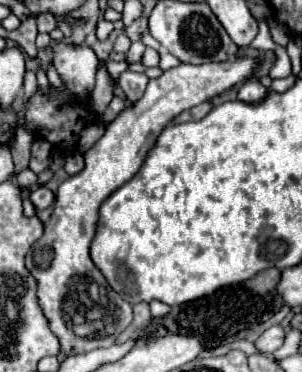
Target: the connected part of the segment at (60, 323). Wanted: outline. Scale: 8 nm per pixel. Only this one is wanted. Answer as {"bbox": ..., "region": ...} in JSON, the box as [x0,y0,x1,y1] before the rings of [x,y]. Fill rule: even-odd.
{"bbox":[27,56,257,356],"region":[[[237,56],[237,60],[227,60],[223,64],[179,64],[177,68],[163,72],[161,78],[149,80],[143,98],[135,102],[135,106],[125,108],[107,128],[105,136],[87,150],[85,168],[59,186],[55,210],[51,220],[45,224],[45,234],[27,254],[27,270],[37,278],[39,304],[51,324],[51,330],[59,336],[65,356],[111,346],[115,342],[115,334],[121,334],[133,320],[131,304],[107,284],[105,276],[89,258],[89,246],[95,238],[101,202],[137,174],[149,150],[157,144],[159,134],[173,122],[175,116],[215,98],[245,78],[251,78],[255,68],[257,60]]]}

